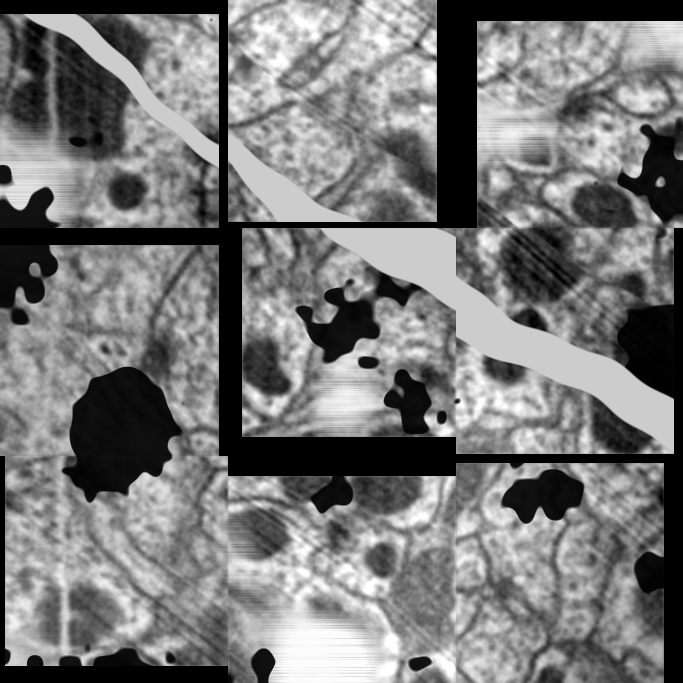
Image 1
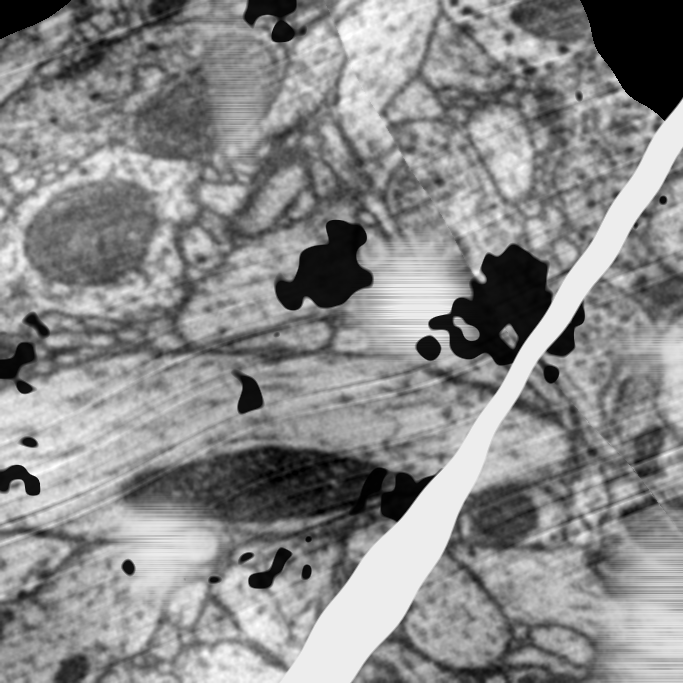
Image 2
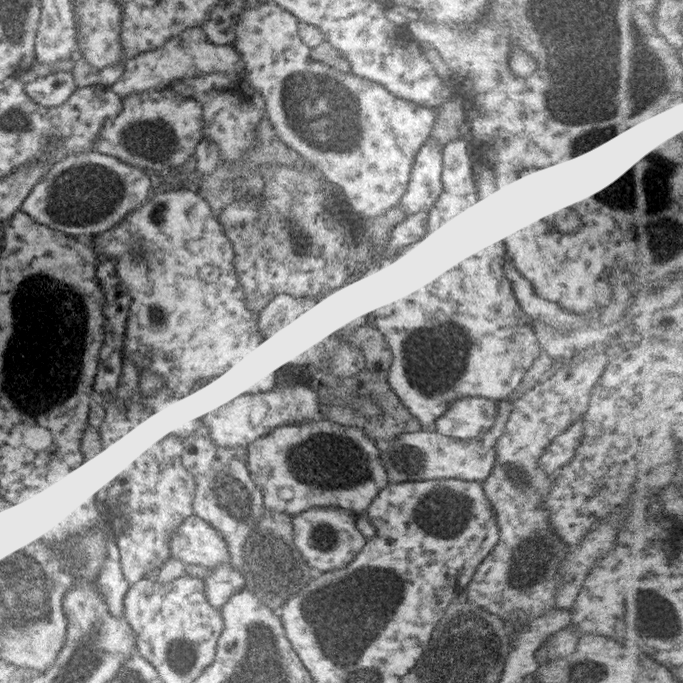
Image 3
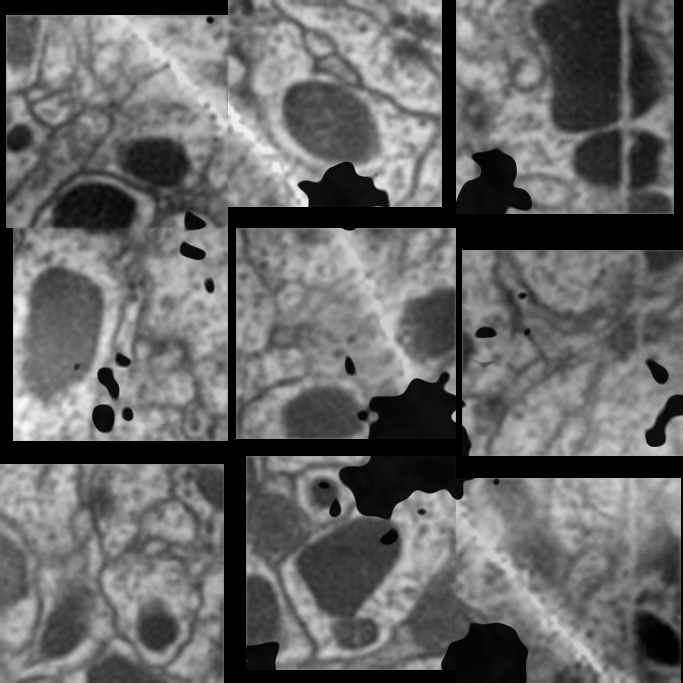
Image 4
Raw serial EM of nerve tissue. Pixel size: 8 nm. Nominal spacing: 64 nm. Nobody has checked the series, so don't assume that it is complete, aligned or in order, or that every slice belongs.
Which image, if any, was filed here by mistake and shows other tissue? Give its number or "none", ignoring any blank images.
2

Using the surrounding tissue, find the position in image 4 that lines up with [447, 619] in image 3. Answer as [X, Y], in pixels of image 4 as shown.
[444, 574]

